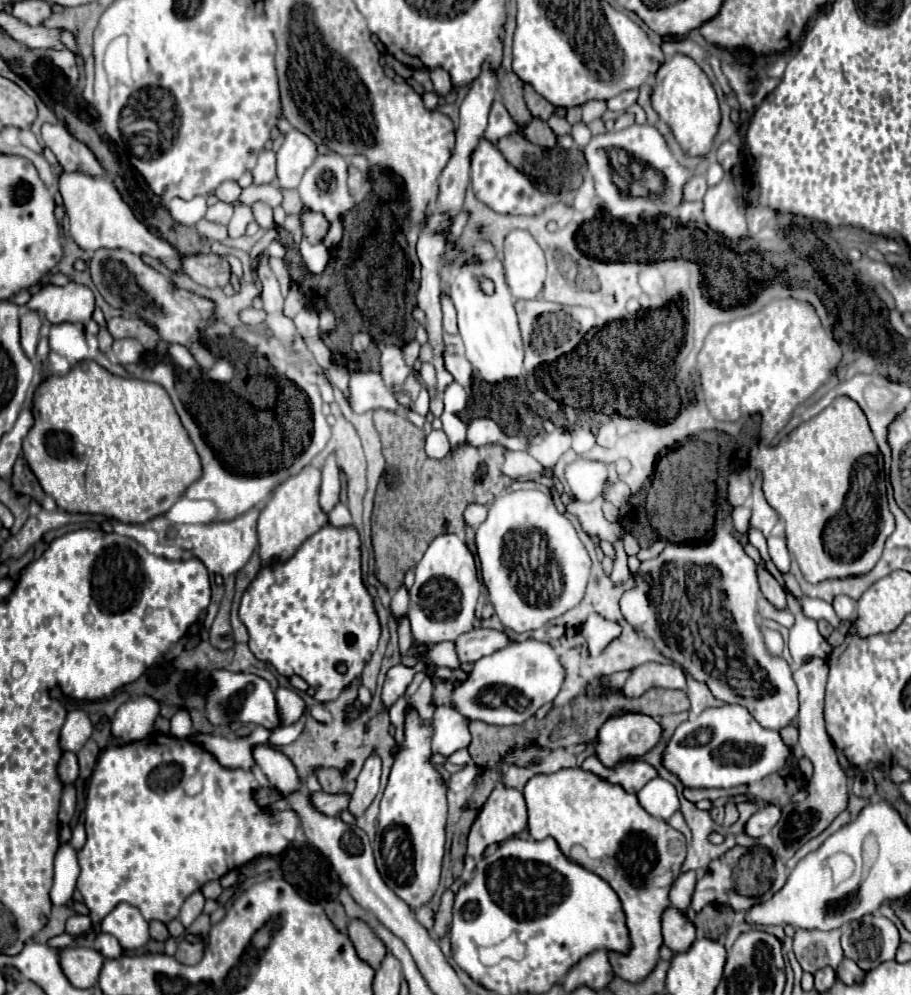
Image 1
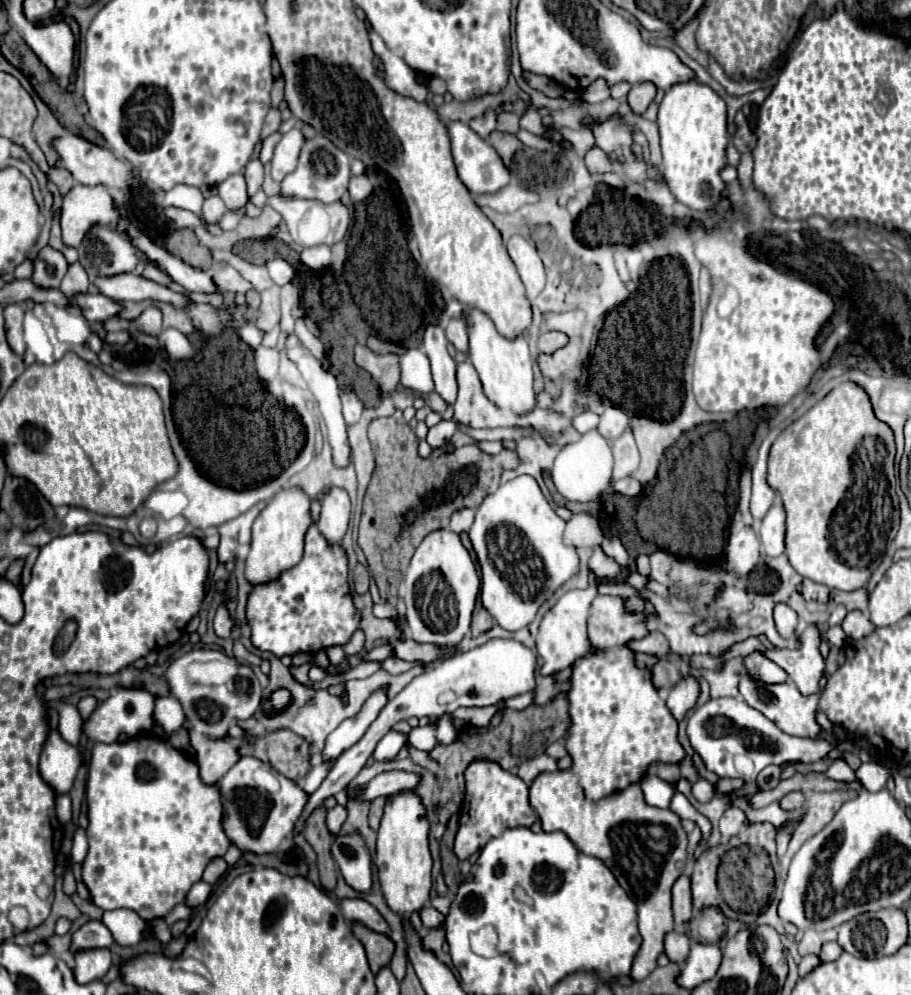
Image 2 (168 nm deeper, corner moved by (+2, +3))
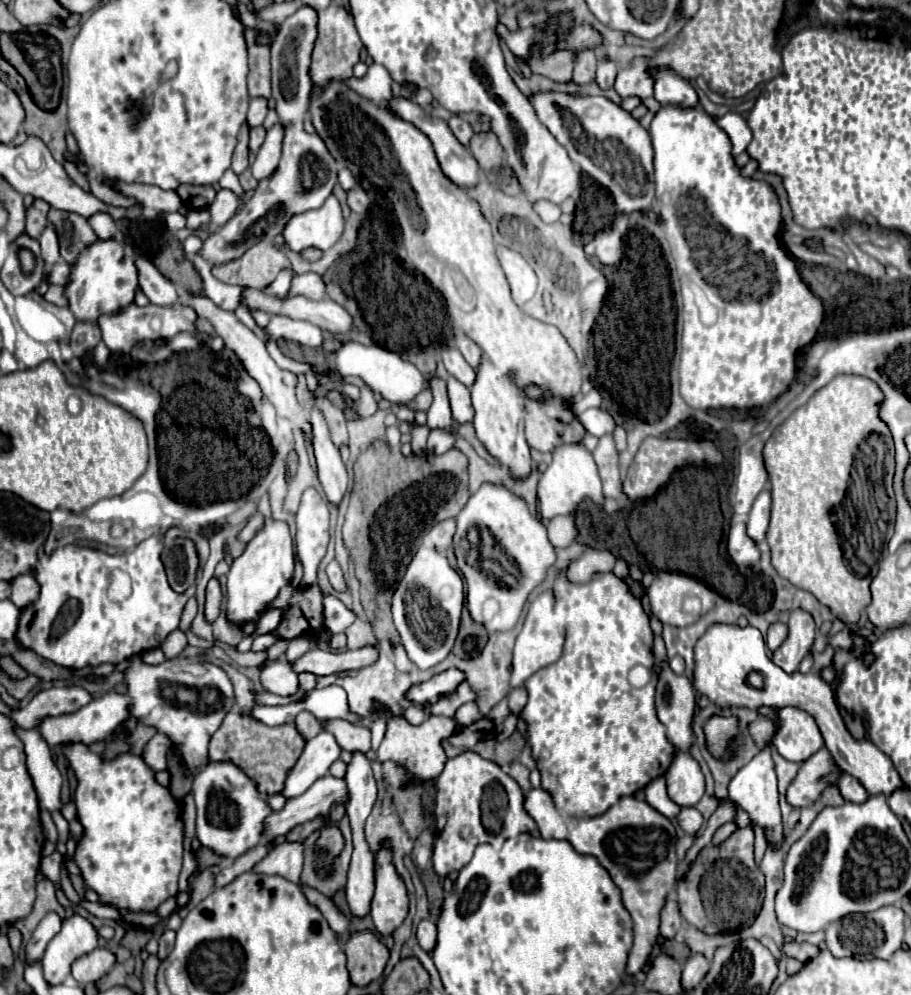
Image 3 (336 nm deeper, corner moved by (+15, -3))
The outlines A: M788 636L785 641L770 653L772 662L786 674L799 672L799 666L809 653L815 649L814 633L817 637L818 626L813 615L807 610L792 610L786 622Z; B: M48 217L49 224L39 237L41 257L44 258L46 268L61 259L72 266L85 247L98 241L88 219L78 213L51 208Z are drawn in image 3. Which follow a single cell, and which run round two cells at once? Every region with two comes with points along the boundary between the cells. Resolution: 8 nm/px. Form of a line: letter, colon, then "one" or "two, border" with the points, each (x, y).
A: one
B: two, border (49, 224), (55, 230), (58, 240), (58, 252), (61, 258)

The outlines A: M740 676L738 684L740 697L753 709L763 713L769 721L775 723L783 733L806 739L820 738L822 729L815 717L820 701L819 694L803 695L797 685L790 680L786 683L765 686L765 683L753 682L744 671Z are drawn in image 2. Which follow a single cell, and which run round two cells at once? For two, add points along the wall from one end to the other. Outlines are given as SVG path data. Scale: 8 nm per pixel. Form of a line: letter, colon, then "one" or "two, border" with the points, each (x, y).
A: one

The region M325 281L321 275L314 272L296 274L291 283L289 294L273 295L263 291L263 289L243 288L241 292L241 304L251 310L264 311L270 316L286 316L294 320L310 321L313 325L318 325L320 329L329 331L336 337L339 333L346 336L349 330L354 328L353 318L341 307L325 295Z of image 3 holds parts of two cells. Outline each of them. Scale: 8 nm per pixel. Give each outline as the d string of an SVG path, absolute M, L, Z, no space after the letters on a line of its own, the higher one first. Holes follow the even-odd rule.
M314 272L296 274L291 283L289 296L303 296L310 300L321 301L325 298L325 281Z
M243 288L240 300L241 304L243 304L243 306L250 311L260 310L270 314L270 316L286 316L294 320L310 321L313 325L318 325L320 329L329 331L336 337L341 336L339 333L343 333L343 336L346 336L349 330L354 328L353 318L348 314L346 311L347 309L341 307L340 304L334 302L328 296L325 296L325 298L321 299L321 301L314 301L303 296L268 294L265 293L262 288Z

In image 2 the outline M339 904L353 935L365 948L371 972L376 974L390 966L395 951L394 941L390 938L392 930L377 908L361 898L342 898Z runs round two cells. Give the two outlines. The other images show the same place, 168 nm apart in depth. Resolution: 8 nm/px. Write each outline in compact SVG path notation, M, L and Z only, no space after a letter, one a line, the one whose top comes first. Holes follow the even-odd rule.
M342 898L339 901L341 914L347 923L361 923L362 926L369 928L377 933L384 933L390 936L392 930L388 927L385 918L380 915L376 907L373 907L365 899L361 898Z
M354 922L350 926L355 938L365 948L371 972L376 974L383 967L390 966L389 963L395 951L394 941L390 936L372 931L361 923Z

